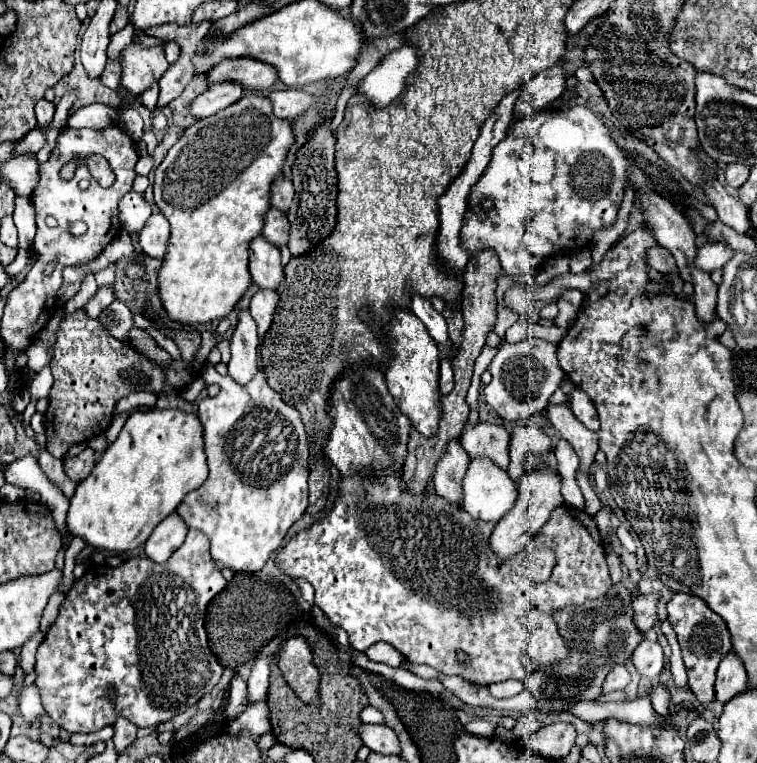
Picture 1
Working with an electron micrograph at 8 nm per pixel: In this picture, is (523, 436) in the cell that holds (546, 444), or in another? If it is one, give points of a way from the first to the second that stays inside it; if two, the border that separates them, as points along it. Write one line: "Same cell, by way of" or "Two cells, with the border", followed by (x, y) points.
Same cell, by way of (535, 440)

